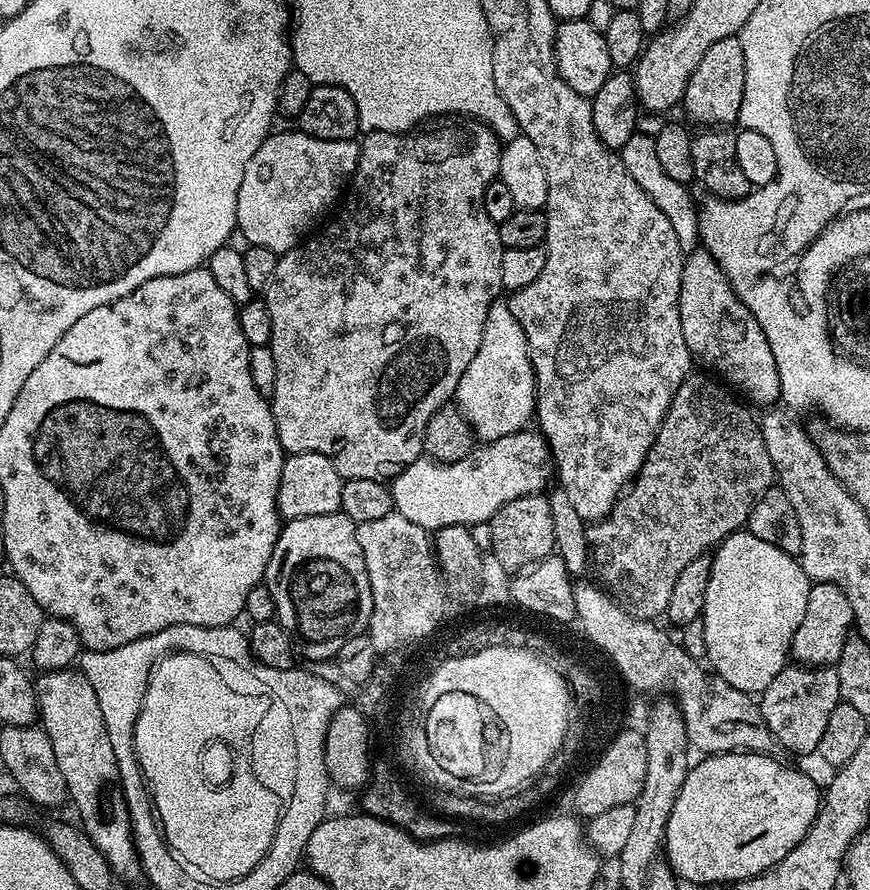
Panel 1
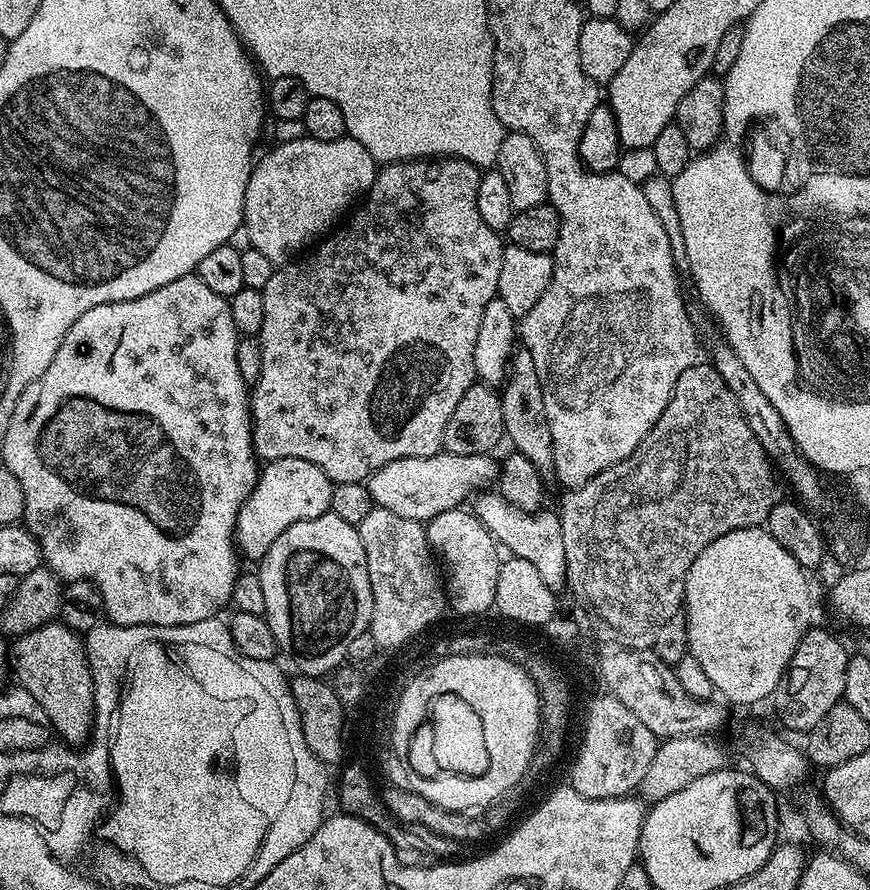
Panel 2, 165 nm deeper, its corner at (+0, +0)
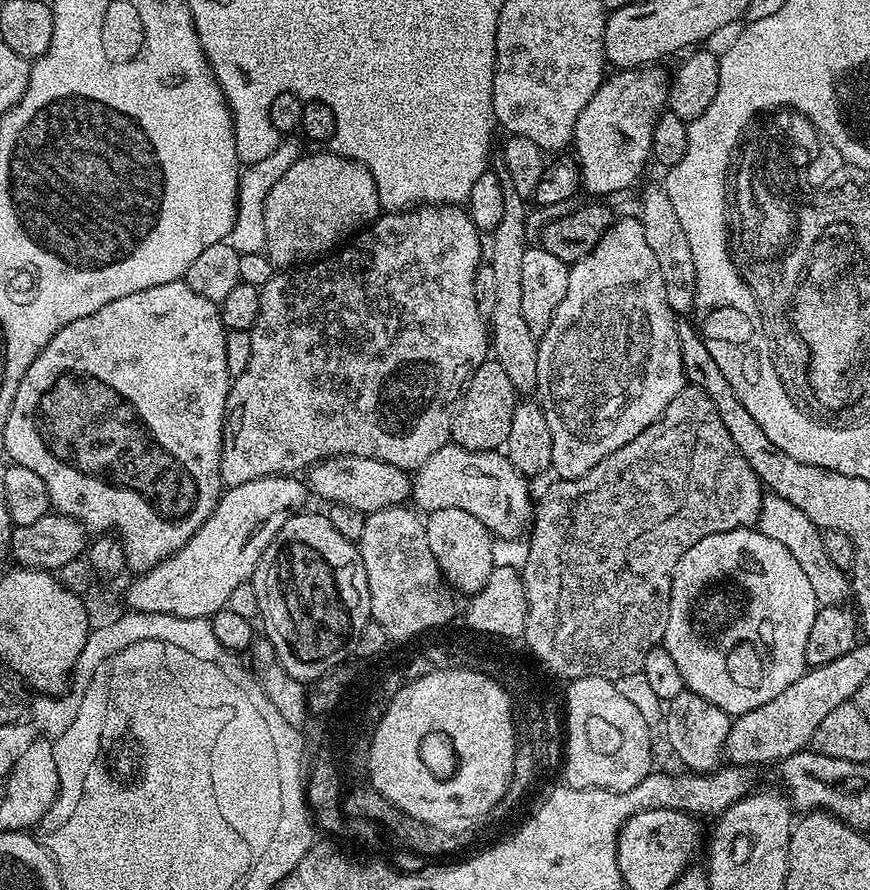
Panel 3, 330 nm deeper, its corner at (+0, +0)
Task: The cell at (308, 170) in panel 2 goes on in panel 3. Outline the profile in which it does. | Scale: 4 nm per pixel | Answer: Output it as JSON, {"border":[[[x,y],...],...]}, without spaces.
{"border":[[[316,150],[313,156],[301,155],[286,174],[268,184],[264,252],[277,269],[288,270],[331,253],[381,215],[378,186],[374,186],[370,170],[335,150],[320,151],[324,150]]]}

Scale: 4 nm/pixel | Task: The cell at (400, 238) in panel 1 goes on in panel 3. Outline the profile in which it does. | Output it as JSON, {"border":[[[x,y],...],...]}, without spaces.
{"border":[[[425,204],[411,210],[405,210],[399,214],[381,214],[377,216],[367,228],[355,233],[355,235],[339,249],[339,252],[341,251],[340,256],[332,254],[327,258],[317,259],[307,266],[300,266],[295,270],[280,270],[273,274],[270,278],[270,282],[266,282],[266,286],[260,289],[258,322],[254,322],[254,326],[251,330],[250,362],[247,364],[246,370],[242,370],[242,374],[238,374],[233,379],[232,388],[228,391],[228,397],[226,398],[224,441],[222,442],[222,458],[220,459],[221,485],[233,488],[234,486],[242,486],[242,482],[250,482],[251,480],[266,478],[267,476],[300,474],[311,468],[313,464],[318,464],[322,460],[329,460],[331,456],[365,456],[366,458],[374,458],[382,462],[390,462],[394,466],[398,466],[405,470],[415,470],[422,467],[423,464],[427,462],[430,458],[430,454],[438,454],[438,450],[442,450],[442,446],[446,446],[450,443],[452,439],[451,422],[454,405],[460,400],[468,380],[474,372],[482,366],[484,360],[489,359],[490,356],[489,321],[478,310],[478,302],[474,298],[474,274],[480,269],[482,263],[482,257],[480,257],[480,240],[482,240],[482,233],[476,229],[474,222],[463,207],[454,204]]]}

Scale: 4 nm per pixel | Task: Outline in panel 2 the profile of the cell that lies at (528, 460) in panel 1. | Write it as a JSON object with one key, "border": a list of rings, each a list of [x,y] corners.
{"border":[[[445,450],[433,456],[398,458],[379,468],[366,483],[375,507],[390,510],[398,518],[427,522],[446,510],[467,505],[477,494],[491,489],[498,480],[498,464],[492,458],[488,454],[458,457]]]}

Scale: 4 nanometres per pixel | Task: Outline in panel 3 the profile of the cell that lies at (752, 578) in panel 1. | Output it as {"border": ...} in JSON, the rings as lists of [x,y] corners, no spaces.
{"border":[[[755,527],[710,534],[702,542],[694,542],[674,570],[662,647],[674,658],[687,691],[714,702],[735,718],[763,706],[770,698],[778,698],[786,686],[804,675],[808,664],[806,638],[810,638],[817,611],[806,573],[782,542],[766,538]]]}

